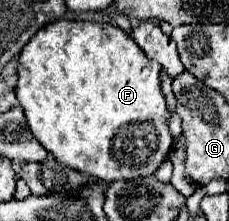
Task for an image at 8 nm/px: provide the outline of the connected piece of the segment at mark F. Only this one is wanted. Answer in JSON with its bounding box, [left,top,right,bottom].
[16,19,172,183]

